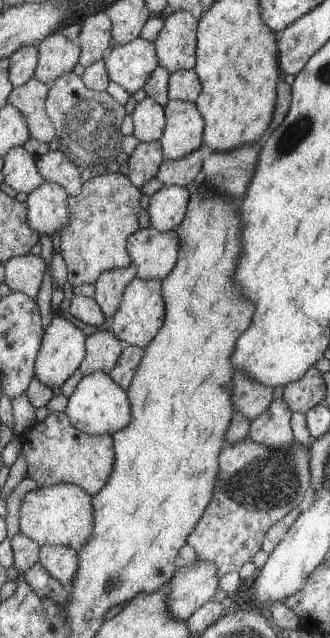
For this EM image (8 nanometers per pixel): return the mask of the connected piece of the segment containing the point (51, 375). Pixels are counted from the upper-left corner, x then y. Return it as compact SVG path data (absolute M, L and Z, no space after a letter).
M59 315L48 326L36 358L35 376L49 388L61 388L86 357L85 334Z

